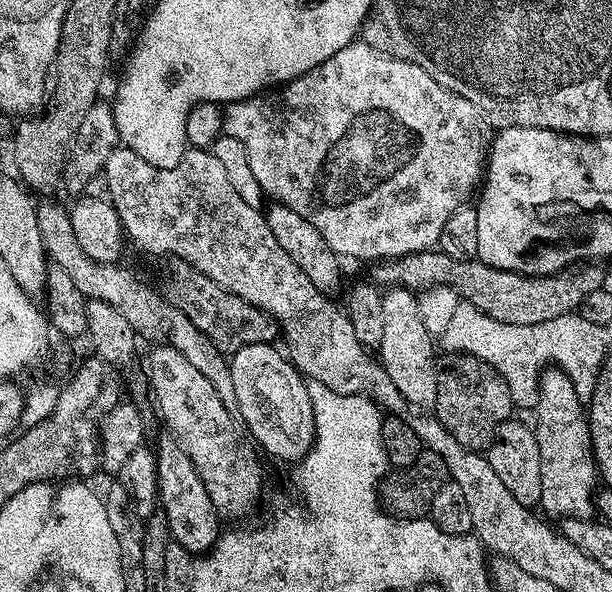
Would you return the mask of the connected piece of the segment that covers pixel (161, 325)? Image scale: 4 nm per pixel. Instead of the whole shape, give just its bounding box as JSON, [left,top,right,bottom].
[37,199,238,416]

